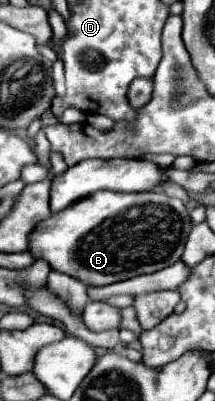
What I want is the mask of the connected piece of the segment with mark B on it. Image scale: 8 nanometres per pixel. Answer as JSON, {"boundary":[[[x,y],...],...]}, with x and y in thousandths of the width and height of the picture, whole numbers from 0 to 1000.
{"boundary":[[[470,474],[340,504],[302,524],[191,554],[153,574],[135,603],[144,603],[144,633],[163,643],[209,643],[247,673],[349,688],[405,713],[479,713],[600,698],[656,683],[702,683],[814,658],[851,633],[879,579],[888,579],[888,544],[860,509],[833,494],[786,494],[758,479],[581,484],[581,479]]]}

